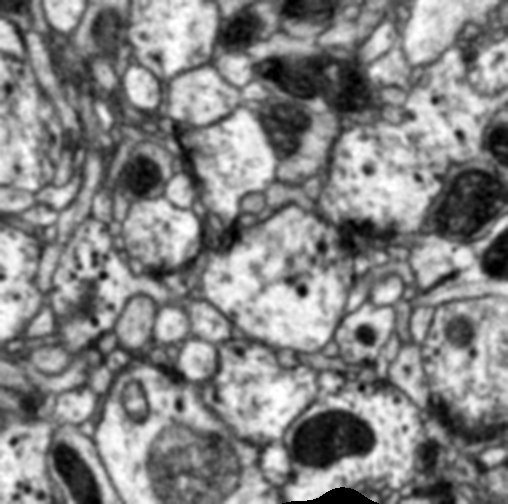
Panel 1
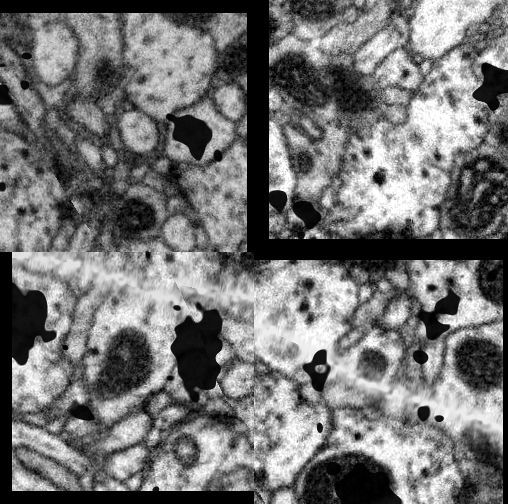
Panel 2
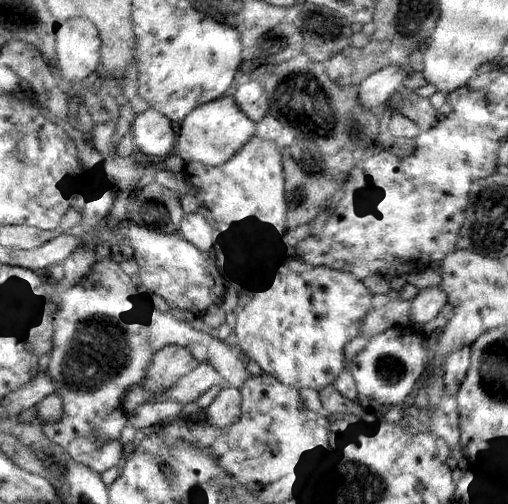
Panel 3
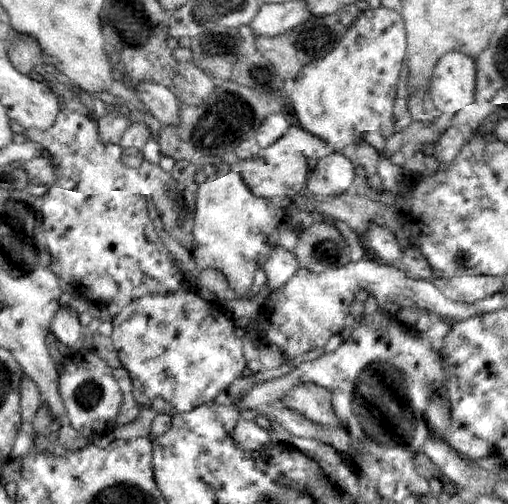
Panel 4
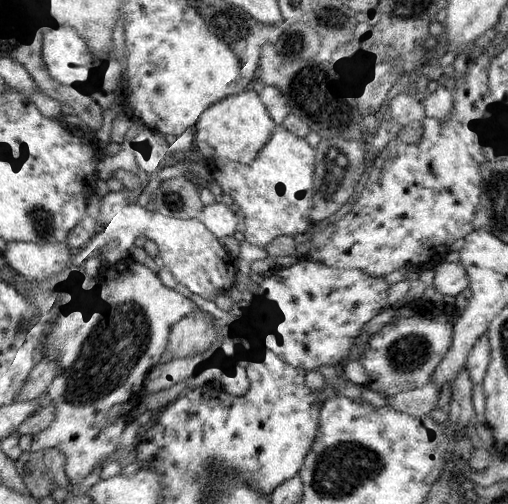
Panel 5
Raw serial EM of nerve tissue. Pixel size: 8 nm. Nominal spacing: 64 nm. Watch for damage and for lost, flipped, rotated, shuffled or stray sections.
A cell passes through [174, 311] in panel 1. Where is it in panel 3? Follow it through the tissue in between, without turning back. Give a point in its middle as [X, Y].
[202, 378]

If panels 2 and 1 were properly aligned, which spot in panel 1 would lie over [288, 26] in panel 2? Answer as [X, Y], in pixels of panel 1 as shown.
[283, 23]

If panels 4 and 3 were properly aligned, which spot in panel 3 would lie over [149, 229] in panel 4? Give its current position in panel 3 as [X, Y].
[339, 211]

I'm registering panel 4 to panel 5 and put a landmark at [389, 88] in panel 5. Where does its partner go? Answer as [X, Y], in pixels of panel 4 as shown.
[152, 114]

